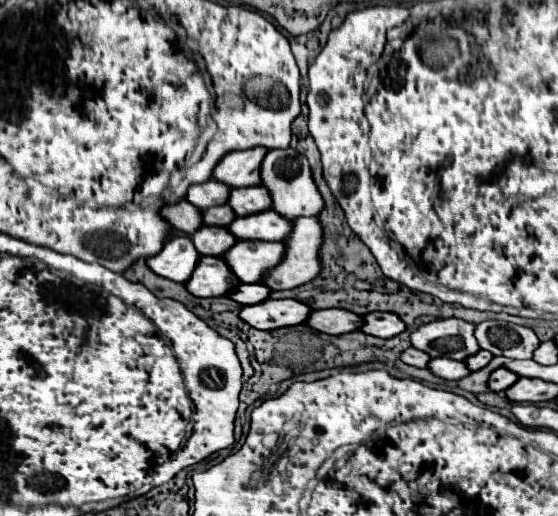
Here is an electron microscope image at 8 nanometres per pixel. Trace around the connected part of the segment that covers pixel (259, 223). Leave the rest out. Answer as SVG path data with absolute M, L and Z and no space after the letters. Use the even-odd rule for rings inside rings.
M267 209L249 217L237 217L227 229L237 241L281 241L291 231L291 221Z

